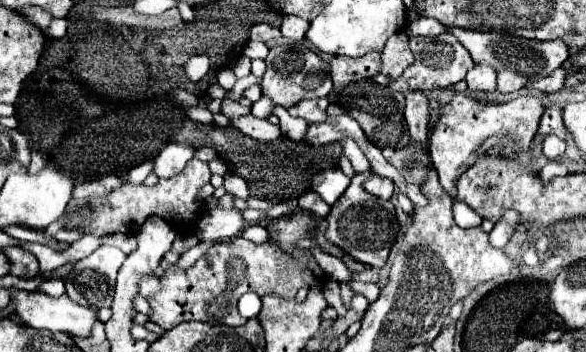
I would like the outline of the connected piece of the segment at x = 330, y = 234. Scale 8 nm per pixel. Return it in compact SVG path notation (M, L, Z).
M373 171L357 173L351 179L351 185L347 187L347 191L331 207L329 227L327 227L325 235L333 245L347 251L353 259L357 259L365 265L371 265L371 267L383 267L389 257L389 251L397 239L399 221L397 221L395 207L391 201L383 201L363 189L363 183L371 177L377 177L377 173L373 173Z

